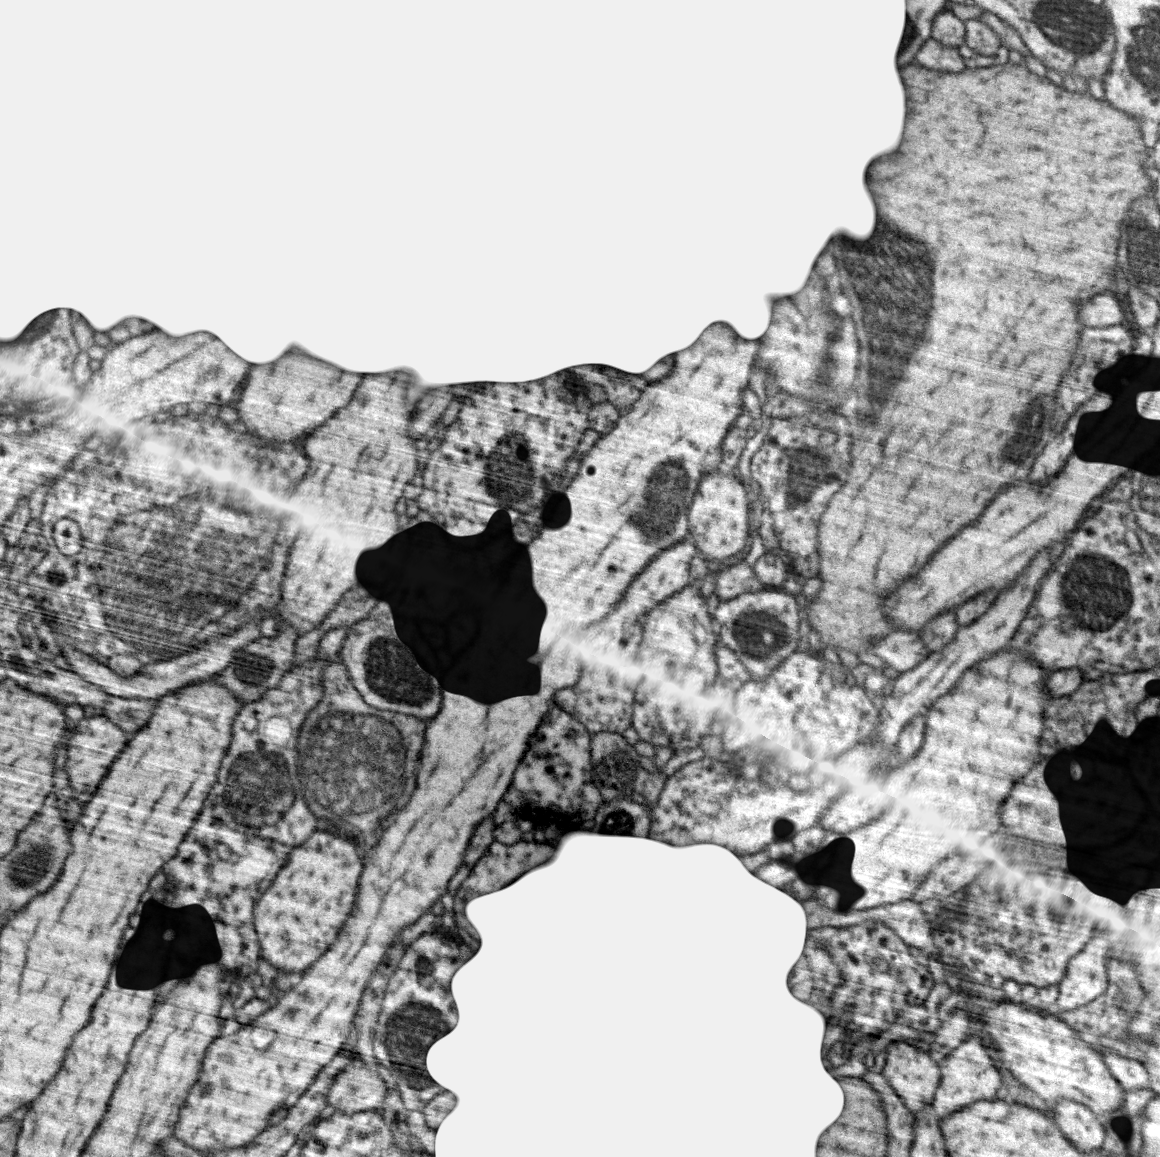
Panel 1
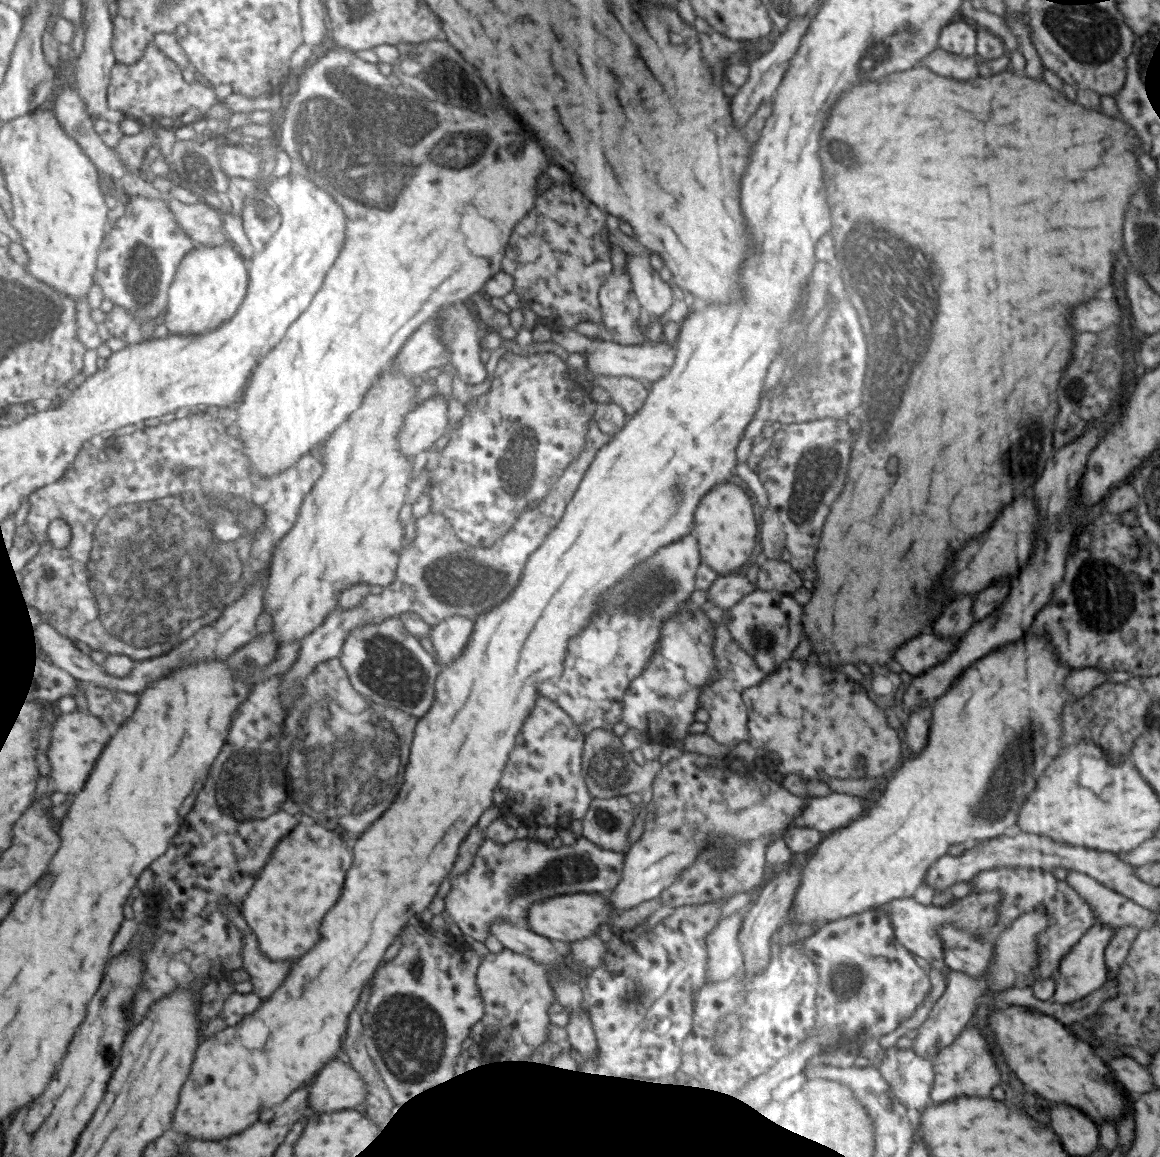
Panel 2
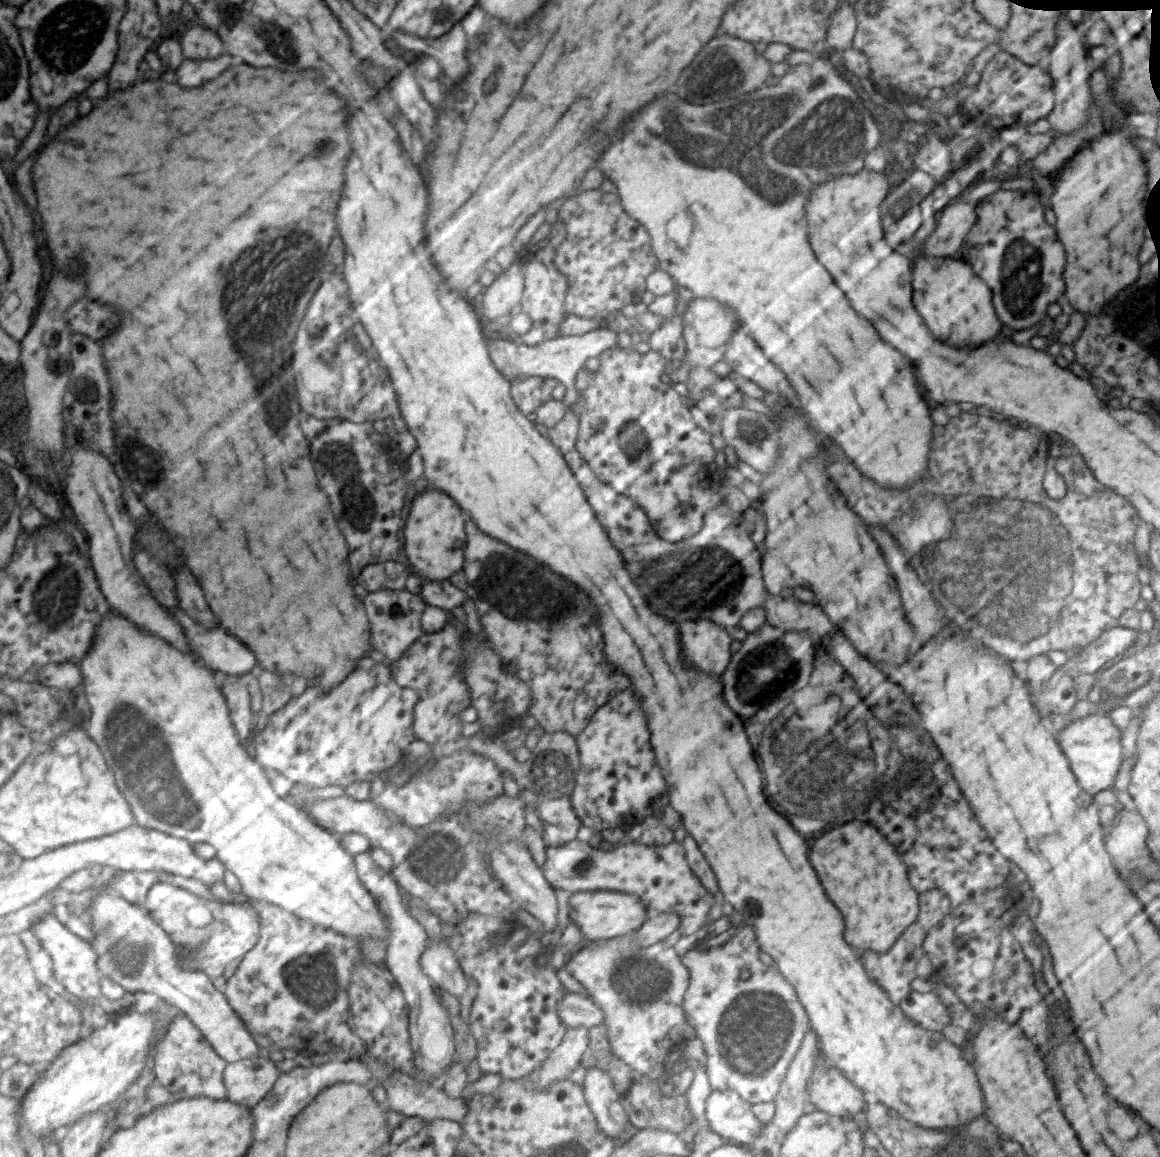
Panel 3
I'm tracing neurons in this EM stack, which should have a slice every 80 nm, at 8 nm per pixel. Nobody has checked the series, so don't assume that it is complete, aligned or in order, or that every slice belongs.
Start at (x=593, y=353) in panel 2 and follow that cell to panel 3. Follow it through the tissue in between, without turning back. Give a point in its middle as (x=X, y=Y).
(x=561, y=359)

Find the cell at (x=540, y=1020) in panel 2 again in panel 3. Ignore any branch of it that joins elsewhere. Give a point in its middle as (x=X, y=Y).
(x=641, y=990)

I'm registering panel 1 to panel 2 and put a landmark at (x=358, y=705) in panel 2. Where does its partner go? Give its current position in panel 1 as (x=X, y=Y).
(x=366, y=709)

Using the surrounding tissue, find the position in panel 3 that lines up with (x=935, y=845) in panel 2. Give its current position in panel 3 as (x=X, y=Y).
(x=224, y=845)

